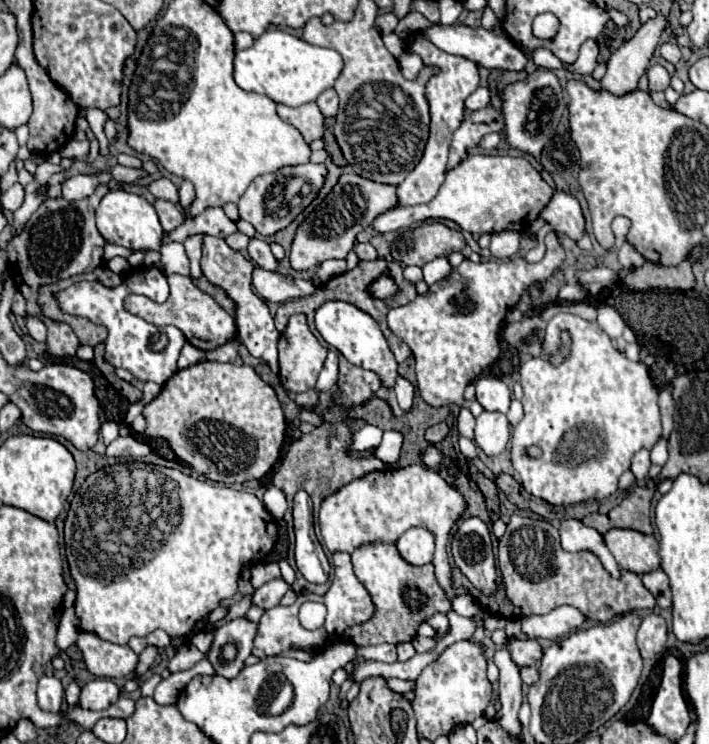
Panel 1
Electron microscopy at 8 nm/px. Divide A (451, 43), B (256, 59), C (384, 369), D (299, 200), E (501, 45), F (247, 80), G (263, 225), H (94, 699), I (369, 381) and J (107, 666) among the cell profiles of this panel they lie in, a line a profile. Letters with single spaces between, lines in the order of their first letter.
A E
B F
C
D G
H
I
J

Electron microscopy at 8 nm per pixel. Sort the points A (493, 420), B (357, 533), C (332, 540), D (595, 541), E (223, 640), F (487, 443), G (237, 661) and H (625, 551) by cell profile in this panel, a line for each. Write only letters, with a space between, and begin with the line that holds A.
A F
B C
D
E G
H

